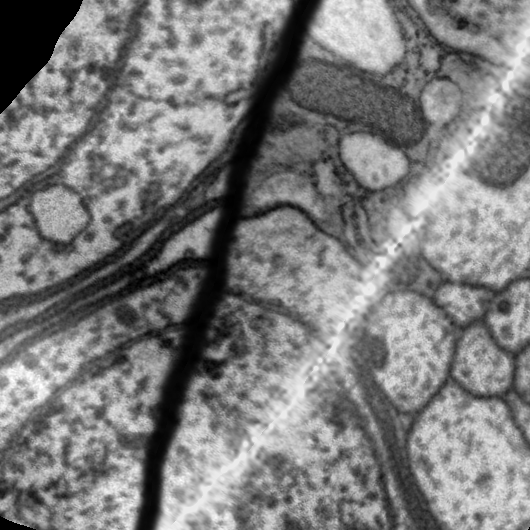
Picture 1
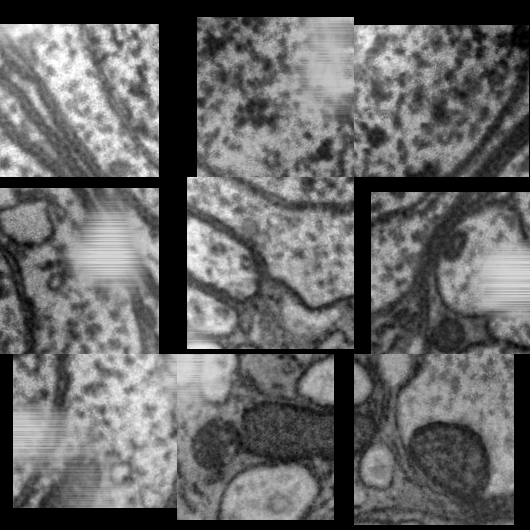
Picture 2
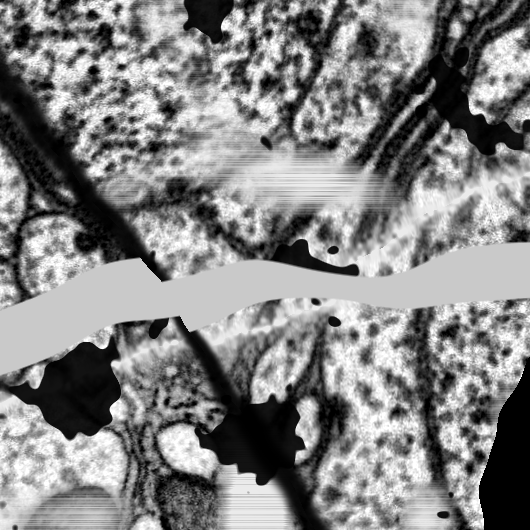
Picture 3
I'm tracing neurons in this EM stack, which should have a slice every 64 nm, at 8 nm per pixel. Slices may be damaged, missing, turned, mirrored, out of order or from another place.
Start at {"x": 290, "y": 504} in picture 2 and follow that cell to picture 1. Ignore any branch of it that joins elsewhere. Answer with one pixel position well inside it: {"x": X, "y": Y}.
{"x": 347, "y": 13}

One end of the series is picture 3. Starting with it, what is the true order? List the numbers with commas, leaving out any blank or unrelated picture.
3, 2, 1

